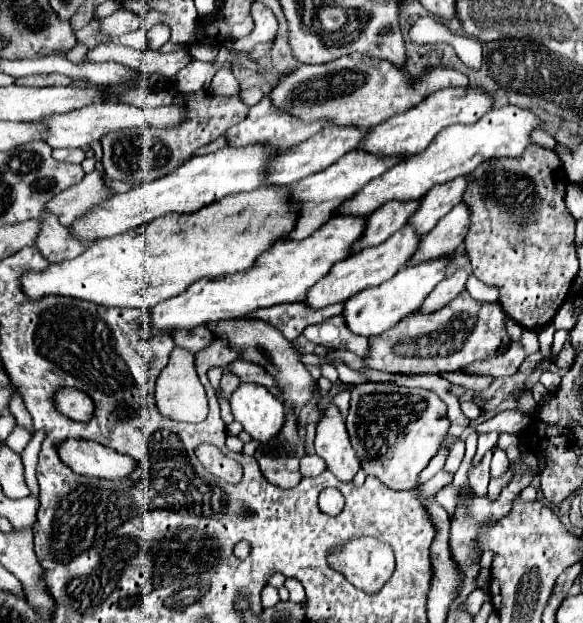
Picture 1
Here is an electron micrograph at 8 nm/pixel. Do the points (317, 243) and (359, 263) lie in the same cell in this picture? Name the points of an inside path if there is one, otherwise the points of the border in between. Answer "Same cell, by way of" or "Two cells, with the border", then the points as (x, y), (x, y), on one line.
Two cells, with the border (305, 298), (306, 292), (309, 292), (310, 288), (314, 287), (314, 284), (322, 281), (324, 276), (329, 275), (335, 263), (345, 260), (349, 256)

